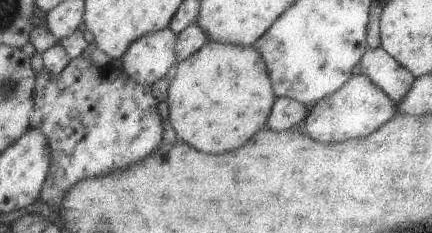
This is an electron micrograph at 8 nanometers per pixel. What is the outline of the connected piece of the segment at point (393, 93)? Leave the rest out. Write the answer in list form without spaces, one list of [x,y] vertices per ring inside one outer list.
[[[381,46],[366,48],[360,59],[360,71],[365,74],[395,105],[399,103],[415,79]]]

